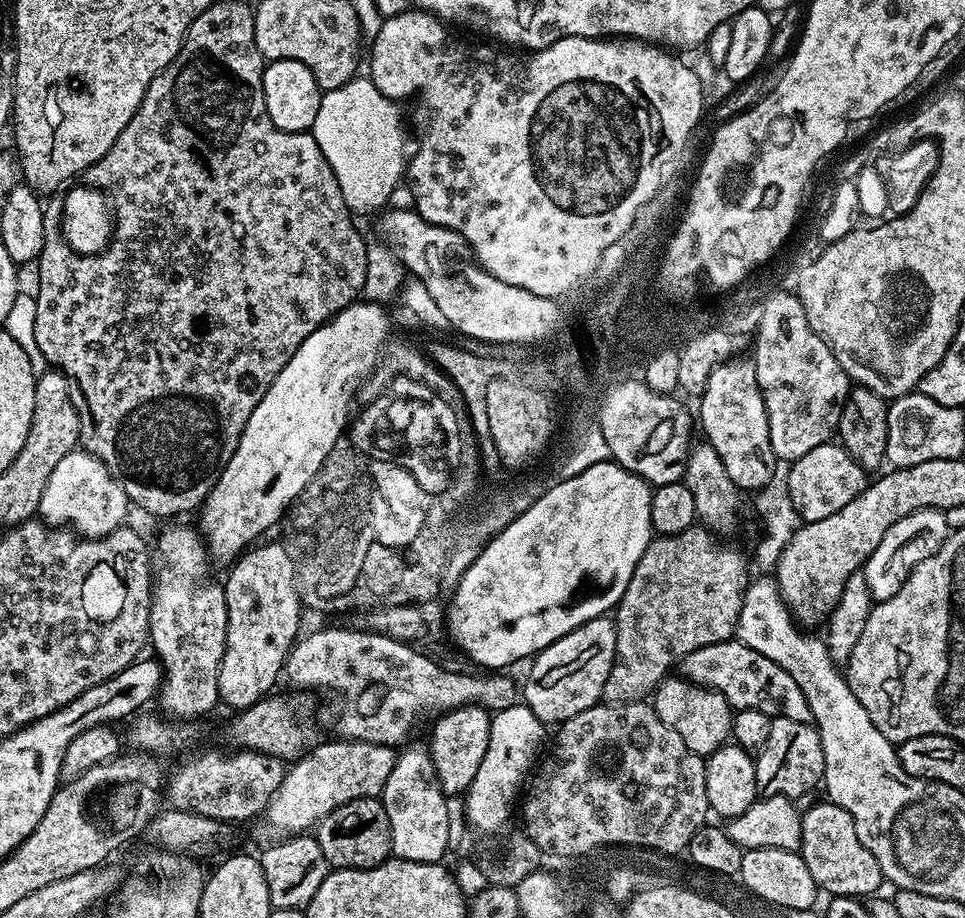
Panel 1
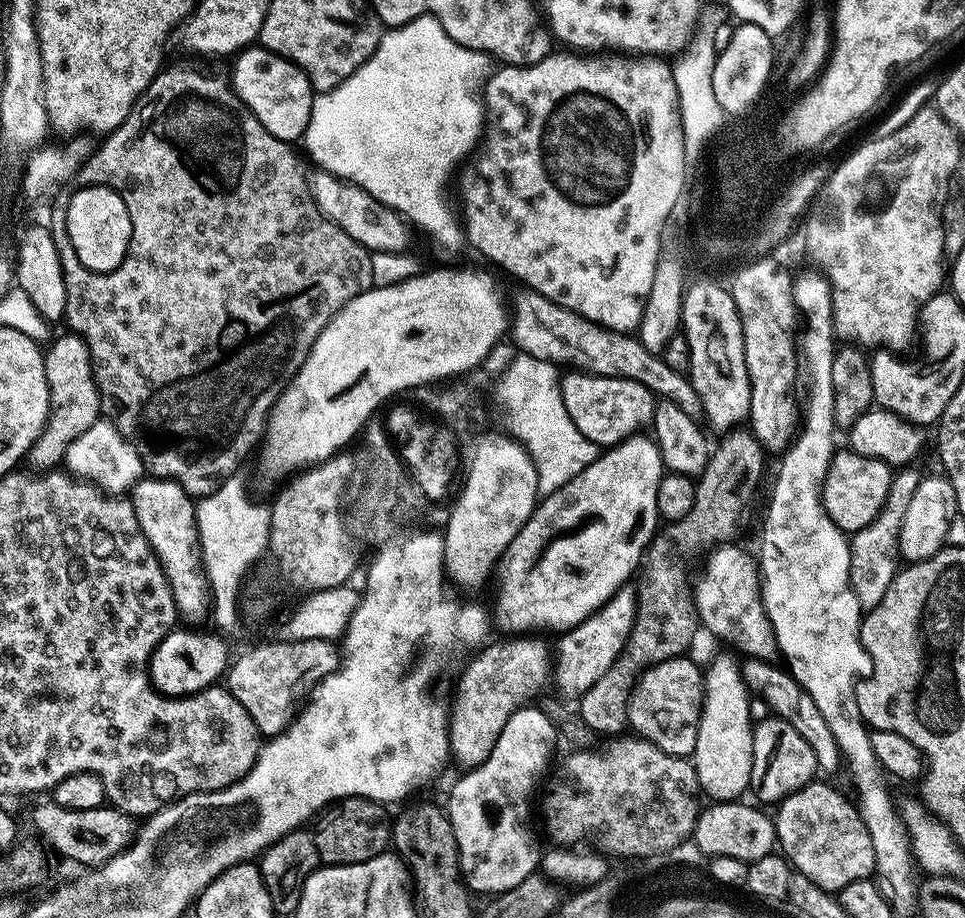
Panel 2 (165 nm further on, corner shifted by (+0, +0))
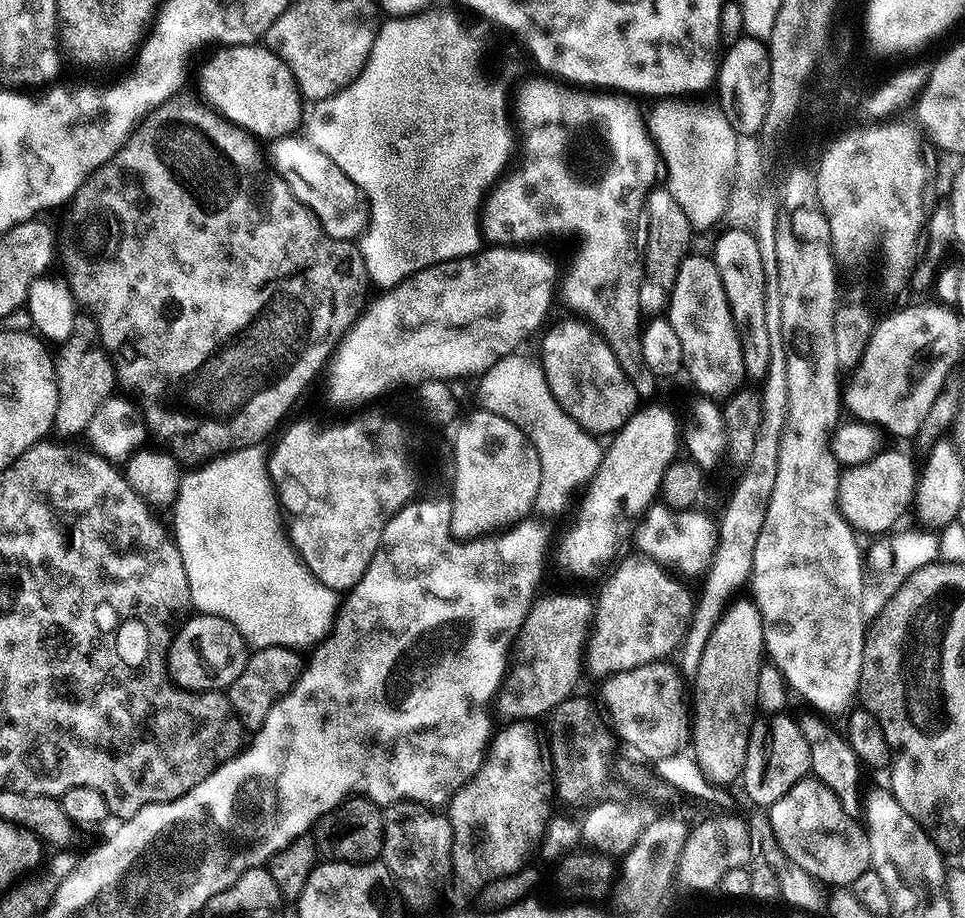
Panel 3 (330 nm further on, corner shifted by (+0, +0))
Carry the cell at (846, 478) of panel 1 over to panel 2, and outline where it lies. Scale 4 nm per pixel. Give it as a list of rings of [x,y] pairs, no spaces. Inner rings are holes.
[[[851,450],[837,451],[824,479],[822,499],[826,514],[846,534],[862,530],[883,510],[893,475],[893,469],[882,460],[875,460]]]

